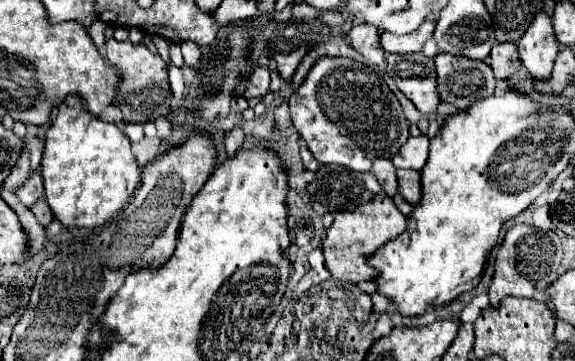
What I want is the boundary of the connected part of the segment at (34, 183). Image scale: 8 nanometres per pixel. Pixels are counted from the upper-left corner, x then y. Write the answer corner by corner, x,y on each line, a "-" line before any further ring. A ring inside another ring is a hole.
33,172
33,174
29,176
29,180
17,190
19,200
21,200
27,208
31,208
33,202
37,202
39,198
43,198
43,194
45,194
45,190
43,190
43,176
41,176
39,172

